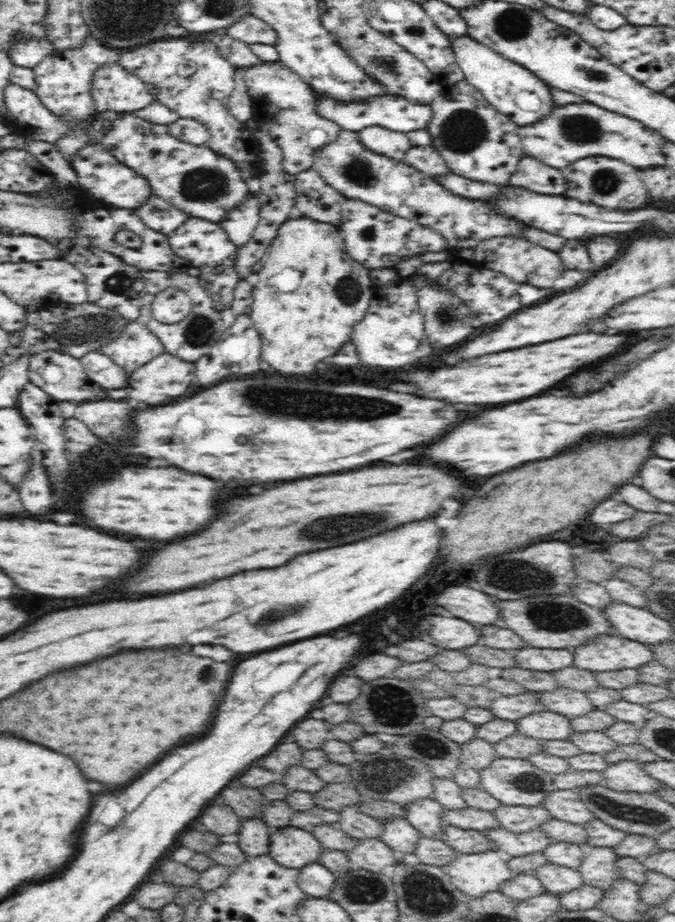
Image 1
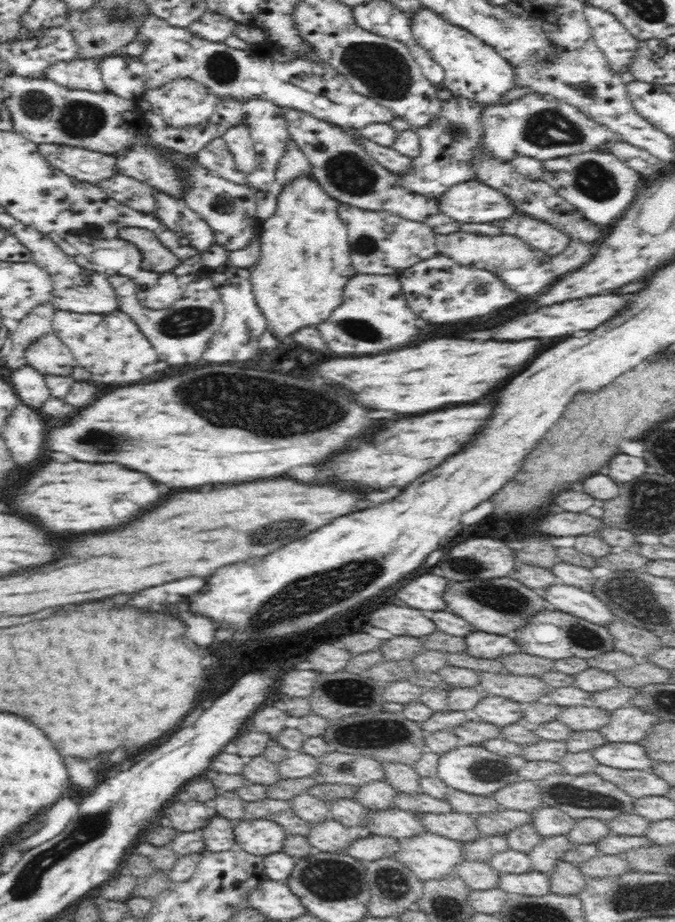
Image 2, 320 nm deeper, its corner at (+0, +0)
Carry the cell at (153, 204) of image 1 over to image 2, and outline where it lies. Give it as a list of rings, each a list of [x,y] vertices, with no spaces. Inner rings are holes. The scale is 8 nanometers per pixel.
[[[116,174],[108,180],[102,180],[96,186],[102,188],[106,194],[110,194],[120,204],[126,204],[138,212],[154,212],[156,210],[156,200],[152,196],[150,186],[136,182],[128,176]]]

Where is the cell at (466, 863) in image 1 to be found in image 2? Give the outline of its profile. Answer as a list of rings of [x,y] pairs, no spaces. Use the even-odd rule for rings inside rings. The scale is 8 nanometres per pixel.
[[[420,833],[413,837],[399,839],[399,844],[401,848],[396,857],[422,881],[455,875],[455,866],[467,860],[463,858],[462,843],[434,833]]]

